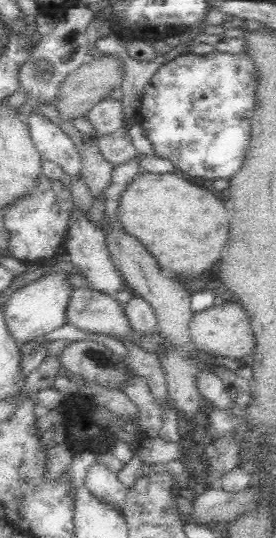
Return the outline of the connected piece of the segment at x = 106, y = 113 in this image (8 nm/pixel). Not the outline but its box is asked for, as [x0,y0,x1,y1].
[84,97,125,138]

